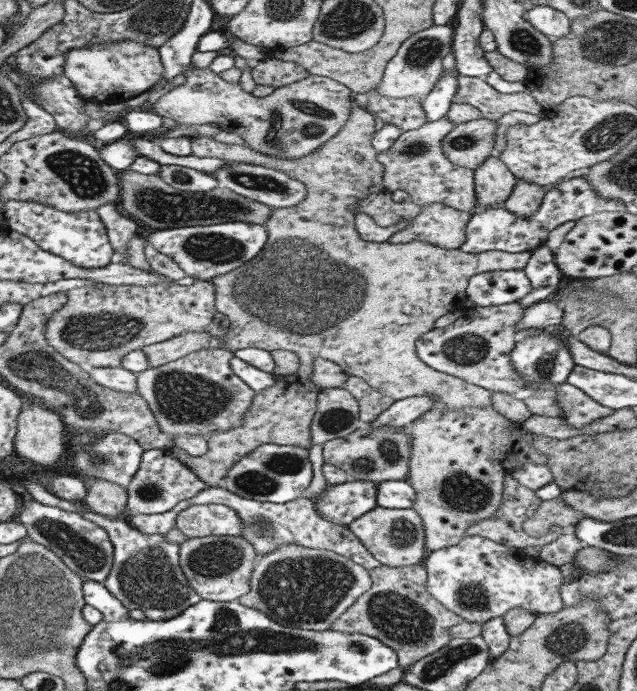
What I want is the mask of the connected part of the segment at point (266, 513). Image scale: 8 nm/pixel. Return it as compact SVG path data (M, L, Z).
M207 487L201 490L194 498L182 500L174 508L163 513L151 515L127 516L127 521L134 528L137 528L144 534L163 534L166 535L169 530L176 527L176 519L179 512L185 508L194 505L207 504L224 505L235 510L240 518L243 529L239 534L244 540L247 540L258 554L258 557L273 552L275 548L283 544L298 544L306 548L317 548L318 550L331 550L335 554L351 559L352 562L363 566L370 571L378 568L380 562L374 558L374 555L360 542L360 539L349 529L349 525L336 524L331 520L324 520L317 510L313 500L300 496L284 504L273 502L260 502L247 499L224 487Z

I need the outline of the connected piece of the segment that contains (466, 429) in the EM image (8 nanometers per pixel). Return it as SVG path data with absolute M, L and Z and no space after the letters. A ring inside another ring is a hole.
M475 406L468 408L453 408L453 410L432 408L420 415L410 426L411 443L413 444L412 454L409 456L409 473L407 480L412 485L416 493L414 504L411 506L422 519L425 532L425 549L428 553L440 550L441 548L450 547L458 544L464 537L467 537L467 528L476 521L493 517L496 514L500 504L502 504L505 476L512 474L516 468L521 467L524 463L540 463L547 464L547 455L538 452L531 446L531 440L536 436L533 432L529 432L522 426L508 420L499 412L496 412L492 406L483 406L476 408Z

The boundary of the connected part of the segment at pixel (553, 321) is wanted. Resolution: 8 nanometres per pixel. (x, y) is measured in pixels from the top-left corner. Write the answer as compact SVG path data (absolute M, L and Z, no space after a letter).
M554 300L540 301L524 309L523 315L515 324L517 335L522 336L523 330L529 328L545 328L560 326L563 319L563 312Z

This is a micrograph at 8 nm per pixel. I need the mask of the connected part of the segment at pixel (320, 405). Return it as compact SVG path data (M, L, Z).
M343 386L321 389L317 396L317 411L310 427L313 444L323 444L348 436L363 428L358 401Z

